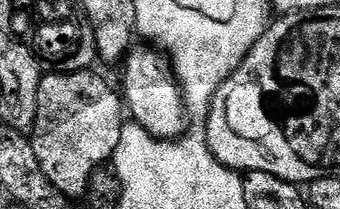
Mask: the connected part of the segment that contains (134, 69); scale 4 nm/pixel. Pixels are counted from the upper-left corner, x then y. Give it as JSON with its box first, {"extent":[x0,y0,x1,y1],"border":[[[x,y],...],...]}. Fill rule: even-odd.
{"extent":[122,46,184,140],"border":[[[144,46],[148,48],[140,48],[137,47],[135,50],[129,51],[126,59],[123,61],[124,65],[124,88],[122,87],[122,99],[123,103],[126,105],[127,111],[130,113],[132,111],[132,116],[136,119],[135,123],[139,125],[139,127],[143,128],[145,132],[148,133],[150,136],[157,137],[162,140],[170,140],[181,135],[180,127],[184,124],[184,104],[180,101],[180,88],[176,85],[177,77],[174,75],[174,68],[173,65],[170,63],[169,57],[165,55],[163,51],[157,50],[155,47],[152,46]]]}

